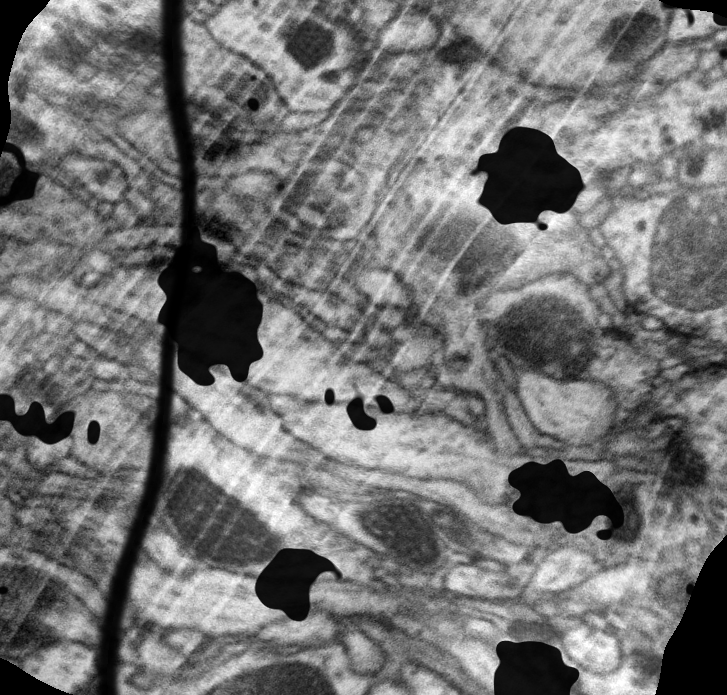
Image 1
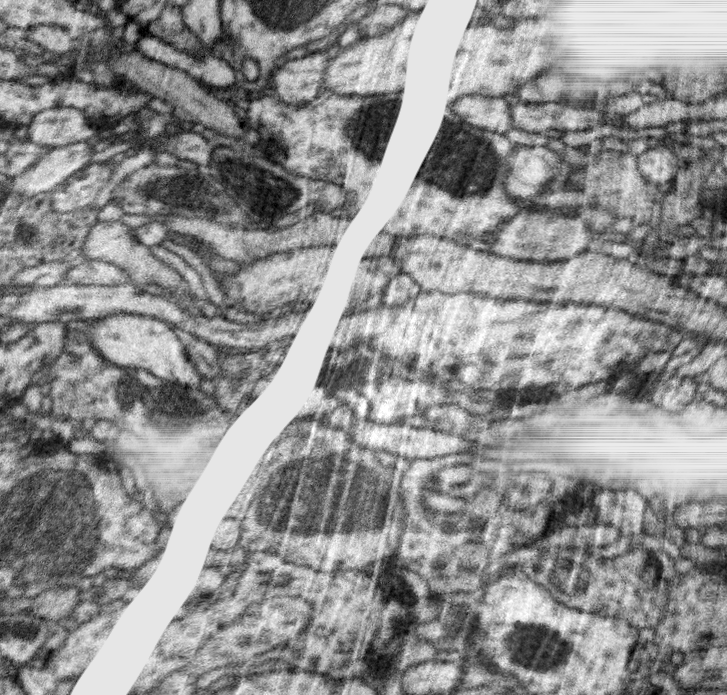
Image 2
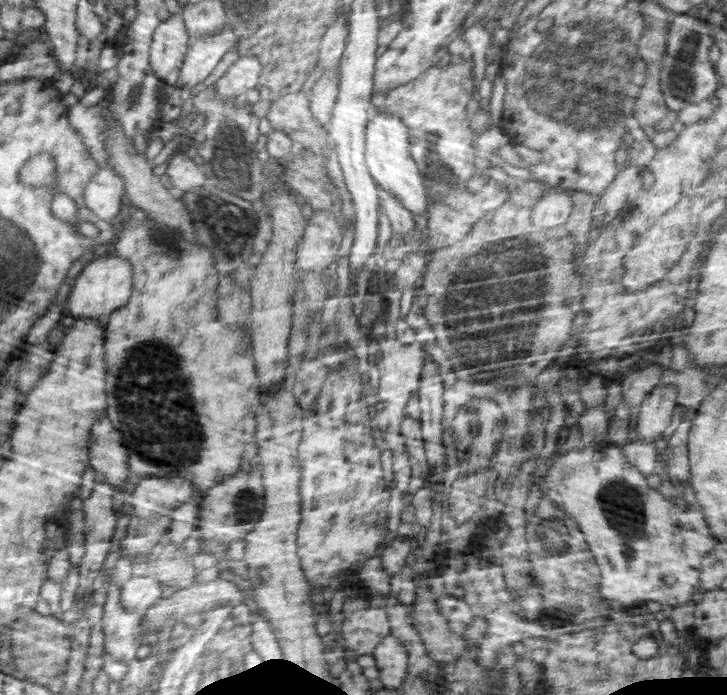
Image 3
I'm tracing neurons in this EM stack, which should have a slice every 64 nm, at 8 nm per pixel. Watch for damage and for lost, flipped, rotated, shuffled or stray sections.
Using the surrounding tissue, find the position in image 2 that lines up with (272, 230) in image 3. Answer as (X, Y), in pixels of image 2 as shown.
(271, 232)

